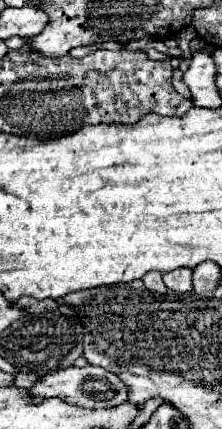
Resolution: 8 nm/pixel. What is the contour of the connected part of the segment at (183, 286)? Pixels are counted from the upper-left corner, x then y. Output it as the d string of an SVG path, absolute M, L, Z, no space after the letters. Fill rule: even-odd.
M176 269L164 275L164 283L168 289L176 293L190 293L192 291L192 269Z

